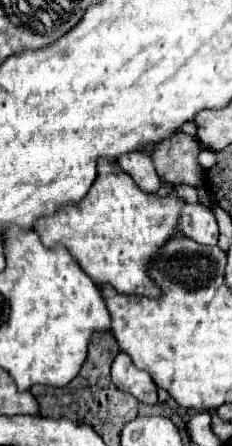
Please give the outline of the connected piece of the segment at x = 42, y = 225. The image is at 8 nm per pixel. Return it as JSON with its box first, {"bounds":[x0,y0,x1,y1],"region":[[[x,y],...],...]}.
{"bounds":[34,159,182,299],"region":[[[100,159],[98,177],[88,195],[78,205],[62,207],[50,217],[40,217],[34,231],[40,235],[44,247],[66,247],[66,251],[96,285],[102,287],[108,283],[118,293],[158,299],[160,287],[156,287],[156,283],[150,279],[148,265],[170,237],[180,235],[178,219],[182,207],[182,197],[146,195],[134,185],[118,163]]]}

